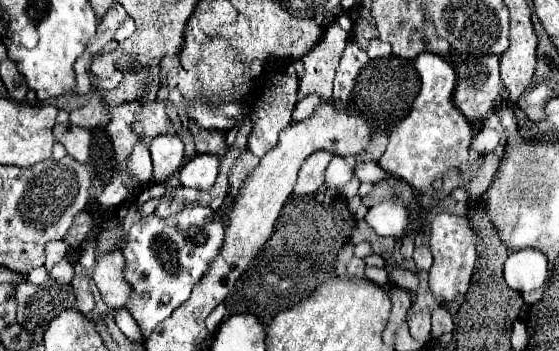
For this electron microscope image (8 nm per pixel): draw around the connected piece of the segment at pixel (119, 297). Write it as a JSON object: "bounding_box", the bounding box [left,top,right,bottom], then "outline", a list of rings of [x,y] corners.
{"bounding_box":[93,250,131,310],"outline":[[[113,250],[99,256],[93,268],[93,280],[99,288],[99,294],[103,302],[113,310],[123,308],[131,294],[131,286],[127,286],[123,270],[125,270],[125,260],[121,250]]]}

